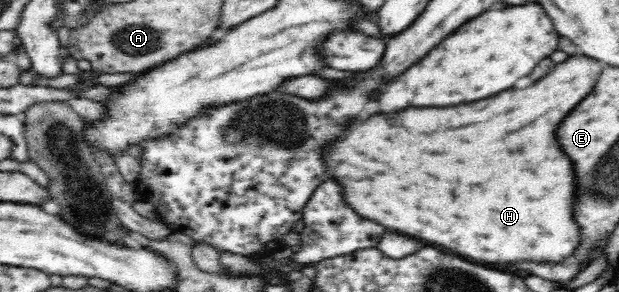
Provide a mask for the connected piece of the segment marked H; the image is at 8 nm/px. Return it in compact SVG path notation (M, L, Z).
M581 52L569 56L564 63L556 65L544 79L534 83L526 89L510 89L504 93L498 93L490 99L474 101L474 103L462 103L458 107L408 107L394 113L380 113L372 115L370 119L348 119L346 121L346 135L342 139L336 139L334 143L328 143L322 149L322 161L330 169L332 177L342 187L342 201L346 207L350 207L356 215L370 219L388 231L398 231L434 245L442 245L462 257L470 257L476 261L488 261L488 263L508 263L508 261L560 261L562 257L570 255L574 247L578 245L578 227L572 221L572 201L574 201L574 177L572 167L566 155L558 149L554 141L554 129L556 123L562 121L596 85L596 81L602 75L602 62L588 57Z

